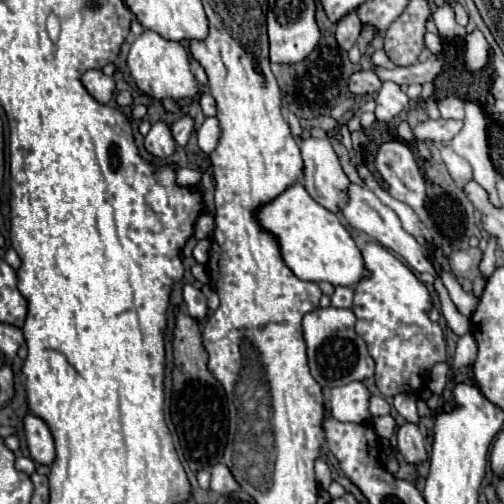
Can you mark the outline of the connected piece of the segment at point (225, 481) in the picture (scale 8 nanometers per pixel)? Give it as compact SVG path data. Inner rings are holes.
M222 463L212 467L212 479L210 479L210 489L216 493L232 493L238 489L238 483L234 481L230 469Z

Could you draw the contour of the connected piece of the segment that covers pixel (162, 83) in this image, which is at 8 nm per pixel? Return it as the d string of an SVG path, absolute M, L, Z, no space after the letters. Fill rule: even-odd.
M146 29L130 45L126 61L128 61L128 69L130 69L138 89L156 101L162 101L162 99L178 101L178 99L186 99L186 97L192 99L200 93L200 87L190 71L190 65L188 65L186 49L180 43L168 41L150 29Z

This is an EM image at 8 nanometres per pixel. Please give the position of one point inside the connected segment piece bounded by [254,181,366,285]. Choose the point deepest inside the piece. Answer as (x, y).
(313, 242)

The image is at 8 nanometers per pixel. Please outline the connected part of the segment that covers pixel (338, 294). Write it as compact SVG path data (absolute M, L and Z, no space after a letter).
M336 287L332 295L332 307L352 307L354 289L352 287Z

